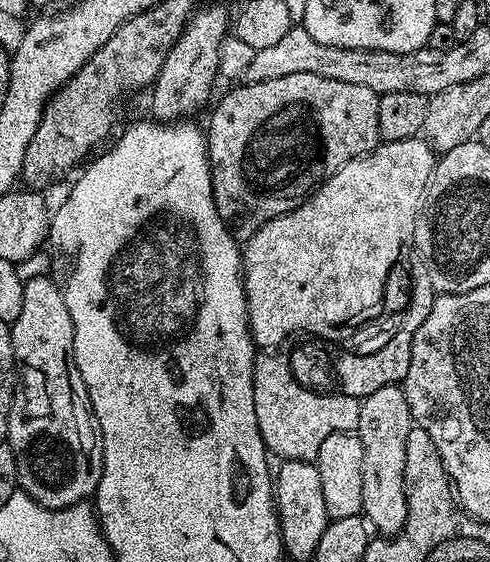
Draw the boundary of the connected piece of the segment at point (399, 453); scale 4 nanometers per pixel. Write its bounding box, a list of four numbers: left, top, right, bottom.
[357,384,415,538]

